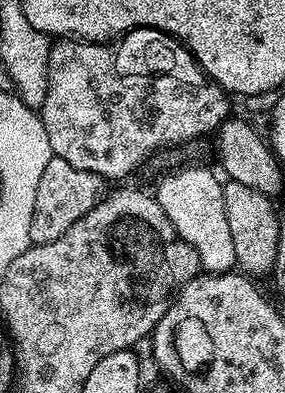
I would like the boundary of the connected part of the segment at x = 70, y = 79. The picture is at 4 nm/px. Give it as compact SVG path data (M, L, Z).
M134 27L133 30L124 32L116 41L103 43L90 43L76 37L58 38L49 49L49 88L47 97L39 108L39 114L47 129L47 137L51 141L51 149L56 158L75 165L75 169L90 171L106 181L112 181L112 179L121 179L124 175L131 174L148 155L155 154L160 147L169 147L172 143L185 143L188 139L207 134L208 131L209 134L216 132L222 122L230 118L229 99L230 96L201 70L201 66L197 64L192 53L185 48L184 43L154 27Z

